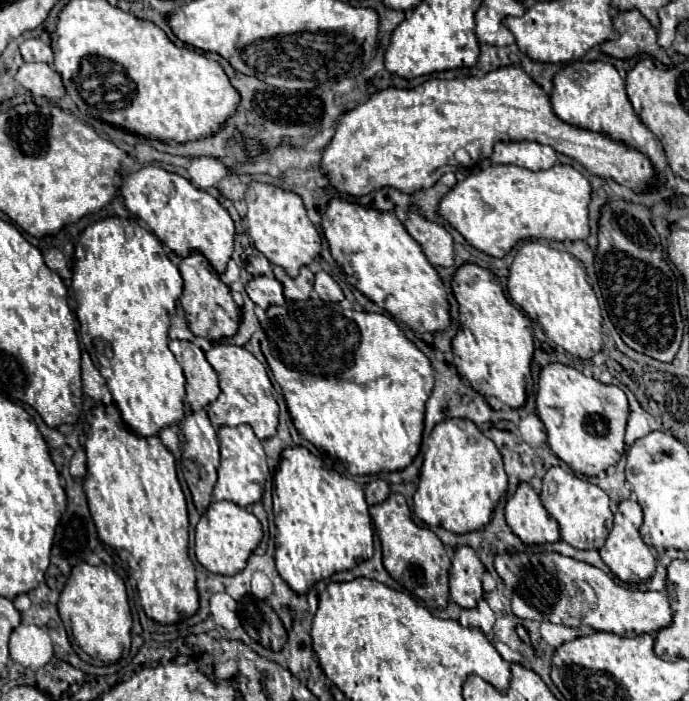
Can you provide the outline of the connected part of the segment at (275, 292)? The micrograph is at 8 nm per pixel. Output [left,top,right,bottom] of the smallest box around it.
[246,276,284,308]

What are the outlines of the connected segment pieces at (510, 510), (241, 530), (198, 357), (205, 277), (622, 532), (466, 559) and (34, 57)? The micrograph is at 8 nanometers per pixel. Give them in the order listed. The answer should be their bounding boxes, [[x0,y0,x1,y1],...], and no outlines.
[[506,484,560,546],[194,502,262,576],[170,340,220,410],[178,252,240,340],[600,500,656,584],[450,546,484,608],[20,38,54,64]]

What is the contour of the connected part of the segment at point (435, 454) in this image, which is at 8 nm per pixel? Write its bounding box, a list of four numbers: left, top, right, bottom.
[414,418,508,534]

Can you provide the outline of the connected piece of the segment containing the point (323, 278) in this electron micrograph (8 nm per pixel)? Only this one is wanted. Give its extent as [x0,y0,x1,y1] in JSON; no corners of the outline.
[314,272,344,302]

